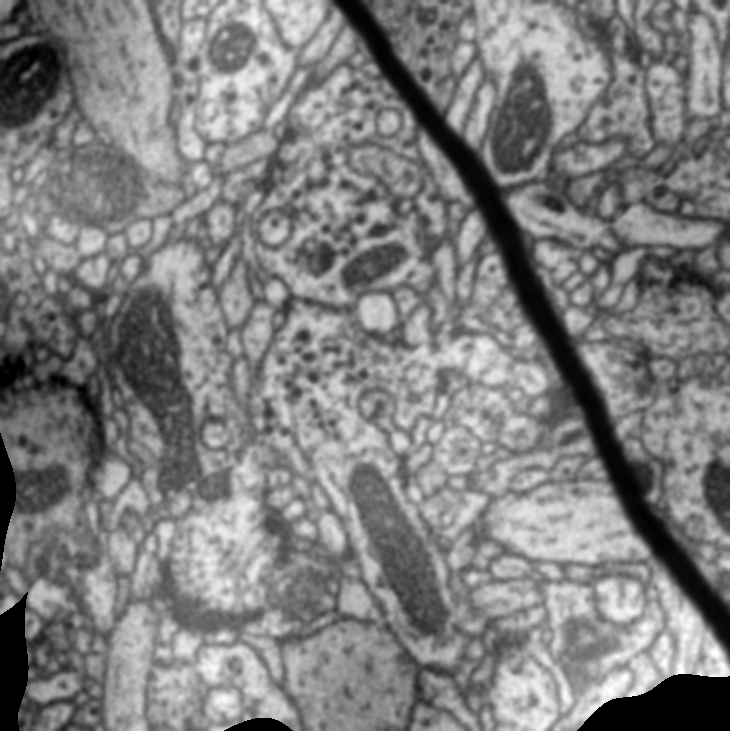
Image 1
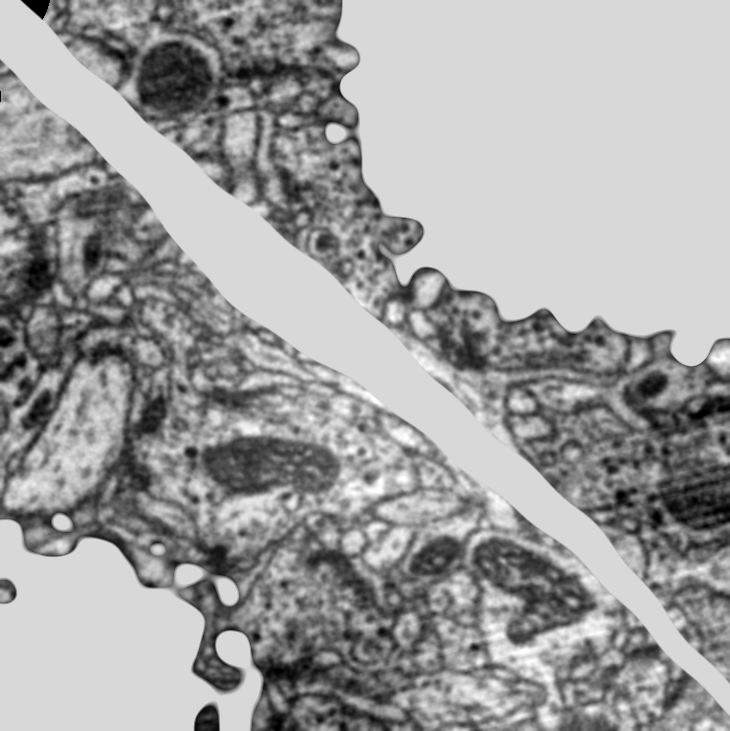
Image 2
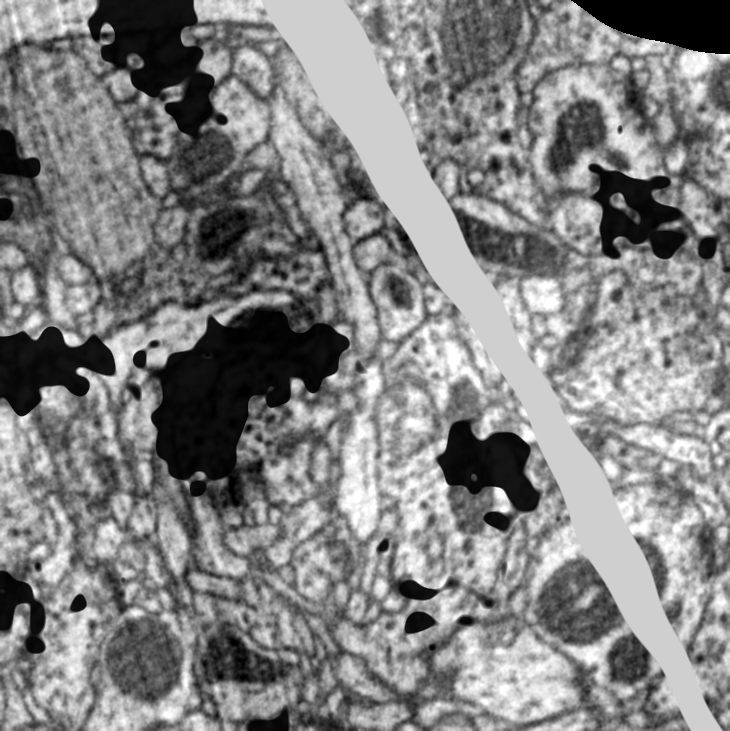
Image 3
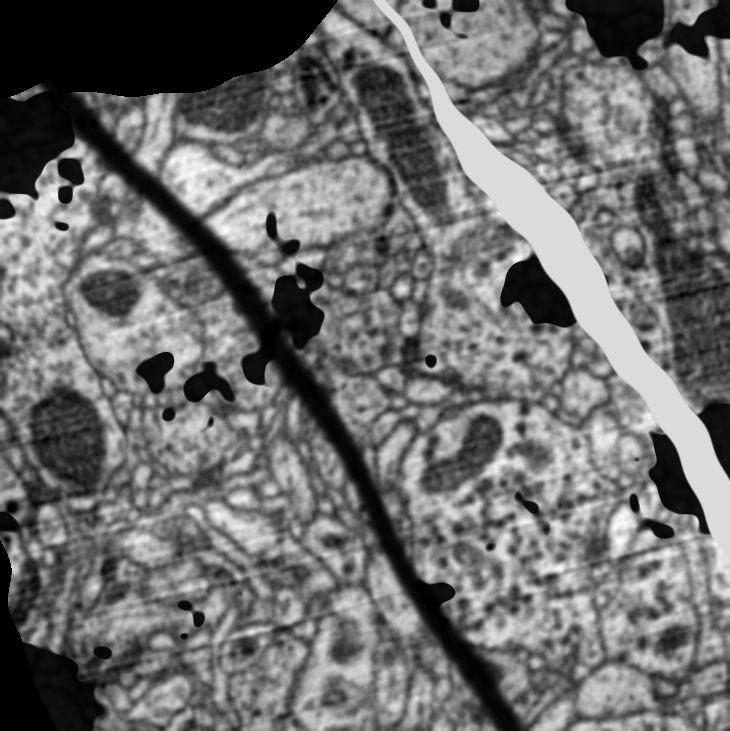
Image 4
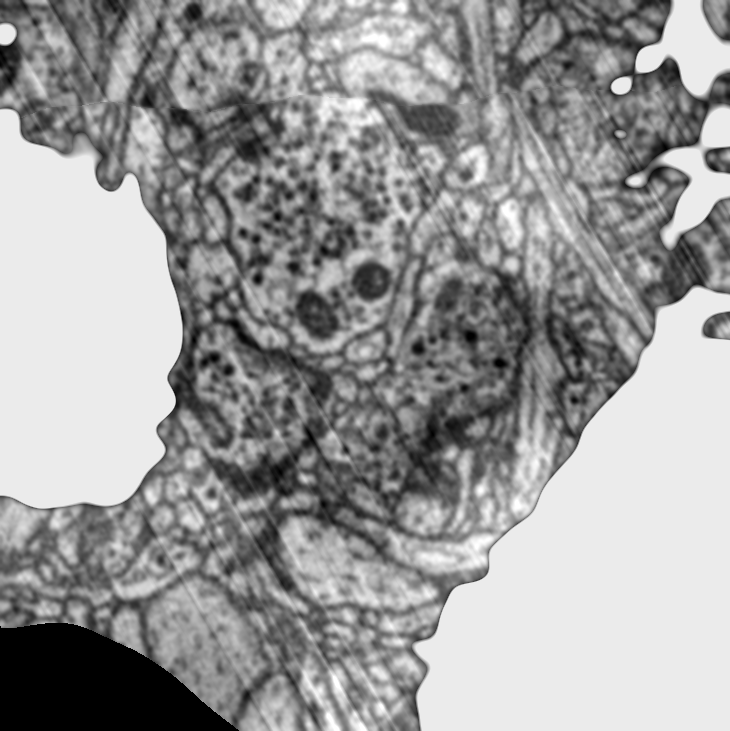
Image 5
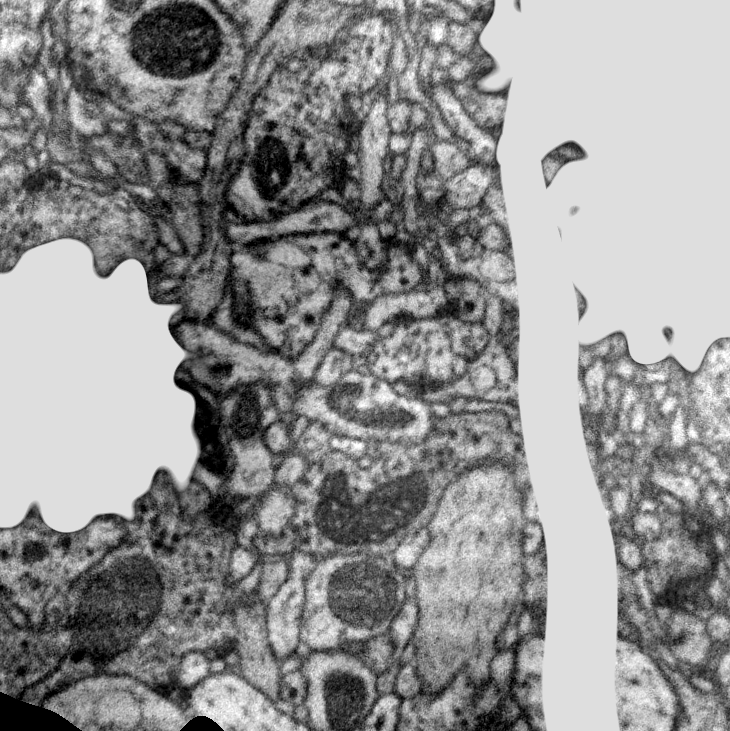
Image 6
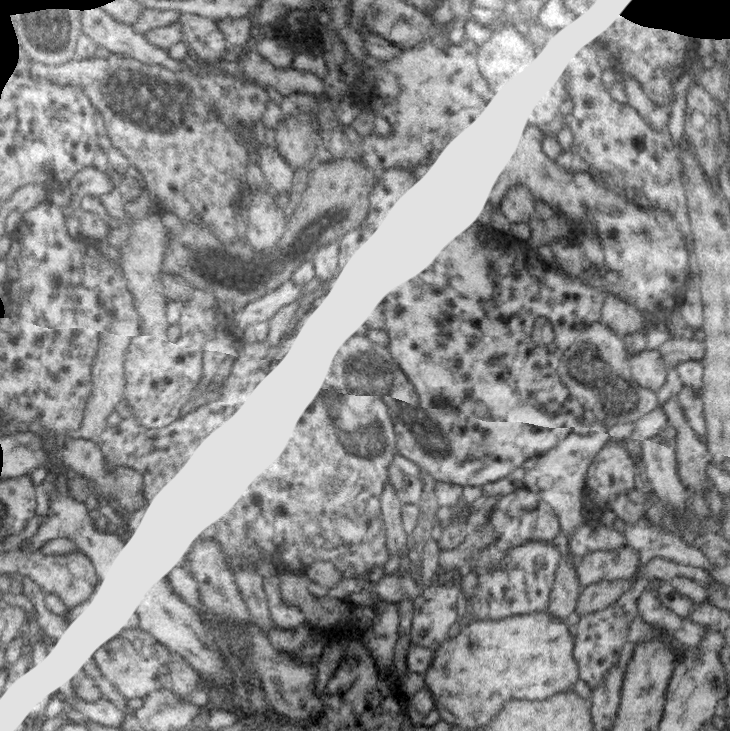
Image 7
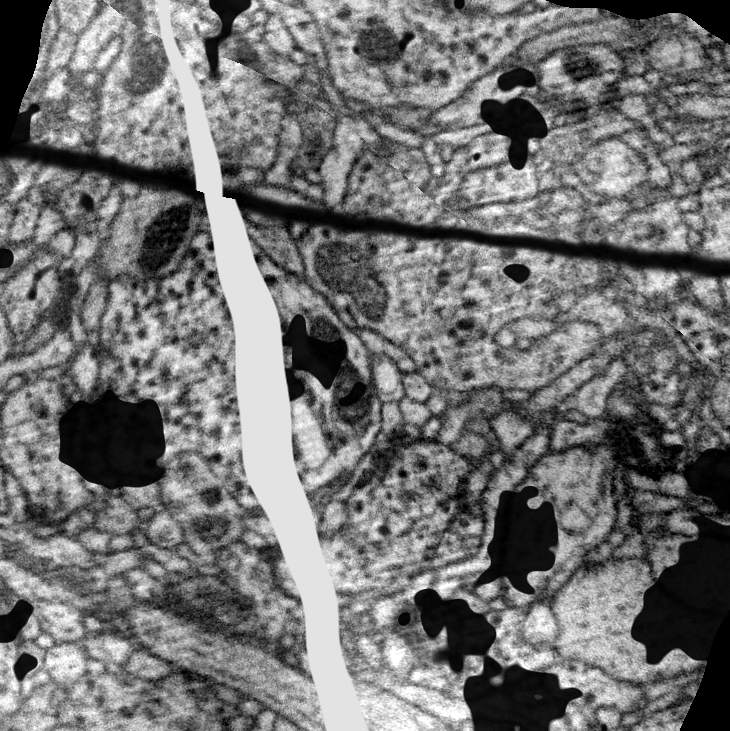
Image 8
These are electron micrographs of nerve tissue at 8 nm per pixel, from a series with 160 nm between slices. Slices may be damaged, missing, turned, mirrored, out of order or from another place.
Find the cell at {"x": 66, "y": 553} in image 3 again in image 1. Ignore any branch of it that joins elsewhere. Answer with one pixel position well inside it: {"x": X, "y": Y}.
{"x": 111, "y": 477}

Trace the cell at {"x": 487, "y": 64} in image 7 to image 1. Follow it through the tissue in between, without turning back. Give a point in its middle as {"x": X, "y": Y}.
{"x": 300, "y": 11}

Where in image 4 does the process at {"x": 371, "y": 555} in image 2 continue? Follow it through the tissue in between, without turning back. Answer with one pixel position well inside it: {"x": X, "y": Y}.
{"x": 254, "y": 532}

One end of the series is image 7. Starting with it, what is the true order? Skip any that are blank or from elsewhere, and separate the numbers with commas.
7, 8, 5, 4, 1, 2, 3, 6

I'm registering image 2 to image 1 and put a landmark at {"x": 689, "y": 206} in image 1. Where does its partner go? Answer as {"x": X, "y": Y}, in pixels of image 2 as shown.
{"x": 355, "y": 657}

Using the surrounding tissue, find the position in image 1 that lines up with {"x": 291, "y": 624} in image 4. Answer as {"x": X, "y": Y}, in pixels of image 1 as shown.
{"x": 568, "y": 160}

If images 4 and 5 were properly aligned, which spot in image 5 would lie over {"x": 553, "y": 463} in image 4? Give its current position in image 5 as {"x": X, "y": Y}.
{"x": 262, "y": 242}

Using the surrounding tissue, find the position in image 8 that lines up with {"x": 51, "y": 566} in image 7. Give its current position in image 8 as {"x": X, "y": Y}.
{"x": 608, "y": 143}

